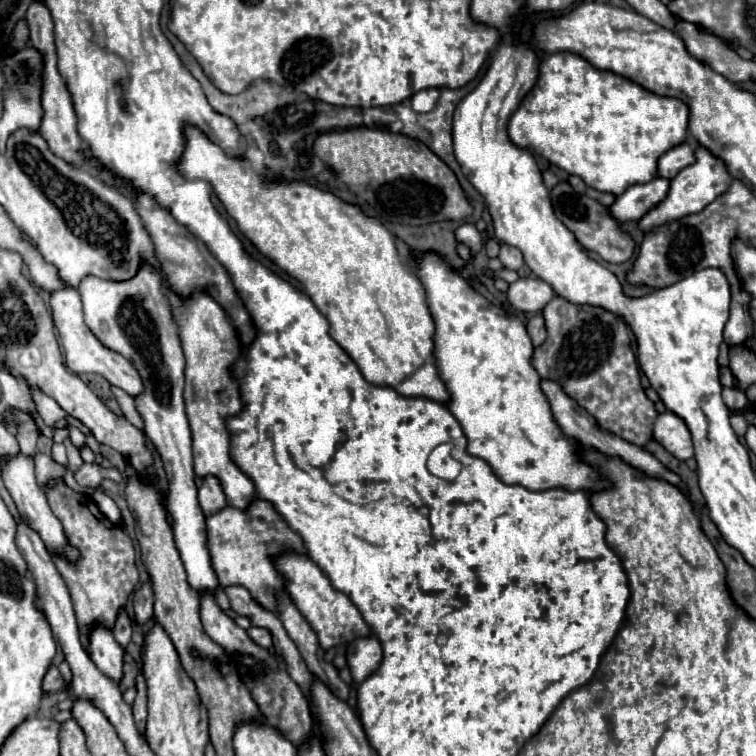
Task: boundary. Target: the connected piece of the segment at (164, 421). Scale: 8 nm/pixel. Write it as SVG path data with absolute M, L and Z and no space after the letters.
M142 266L134 280L114 284L88 276L80 288L84 304L84 320L92 334L110 350L130 360L142 378L144 392L134 396L134 406L144 420L144 432L158 448L168 476L168 512L172 516L174 544L180 552L186 580L196 594L214 592L220 582L212 568L206 546L206 518L196 498L190 424L186 420L182 390L184 390L184 354L170 316L170 304L162 292L162 280L150 266Z

